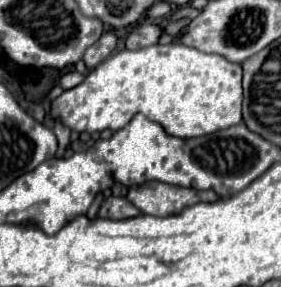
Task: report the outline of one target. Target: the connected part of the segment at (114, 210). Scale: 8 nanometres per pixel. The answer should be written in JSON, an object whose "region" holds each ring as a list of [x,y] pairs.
{"region":[[[109,197],[101,203],[99,209],[101,219],[121,221],[121,219],[133,219],[137,215],[141,215],[141,211],[137,211],[137,207],[133,207],[133,203],[129,203],[125,197]]]}

